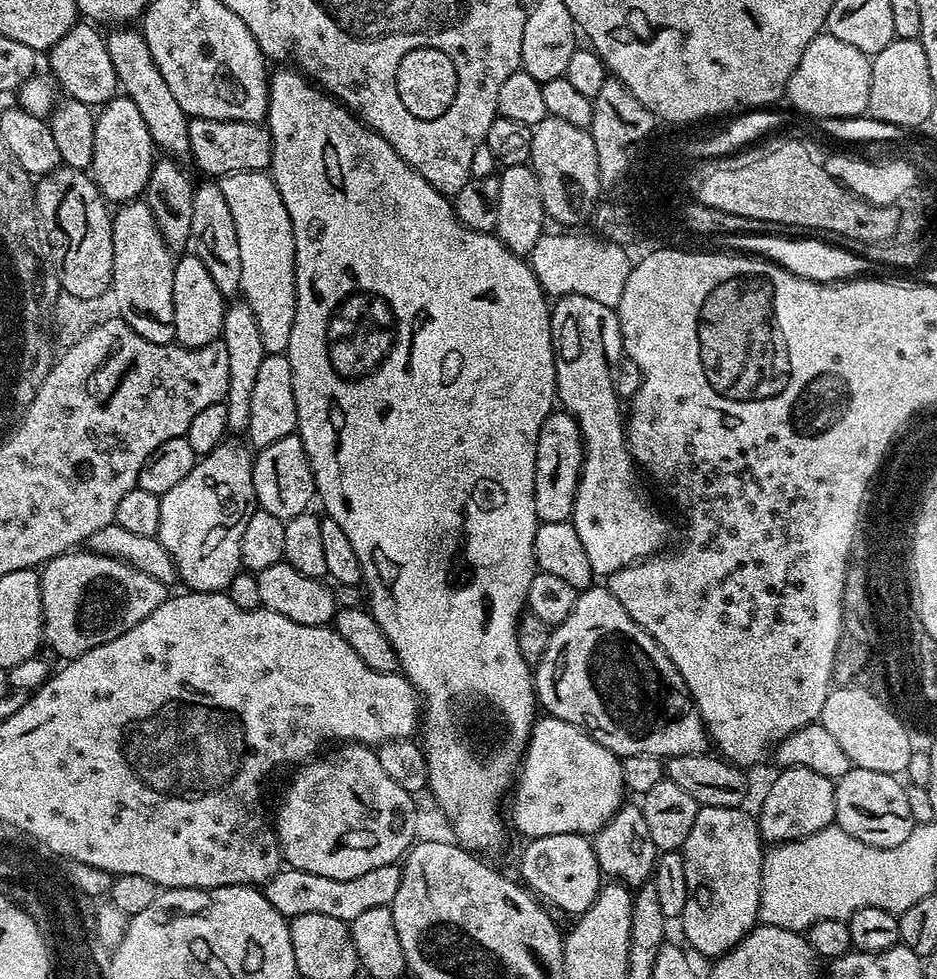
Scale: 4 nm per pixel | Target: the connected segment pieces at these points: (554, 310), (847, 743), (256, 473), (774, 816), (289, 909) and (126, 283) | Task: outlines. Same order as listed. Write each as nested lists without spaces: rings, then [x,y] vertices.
[[[570,293],[567,296],[561,296],[551,305],[550,311],[552,314],[552,349],[554,349],[554,362],[556,363],[556,394],[559,403],[562,405],[563,411],[571,412],[575,416],[580,433],[584,439],[584,468],[580,472],[580,485],[576,491],[576,502],[572,511],[571,524],[574,530],[578,530],[578,538],[582,538],[582,546],[586,549],[586,554],[590,557],[592,571],[597,577],[607,578],[612,573],[622,570],[626,566],[637,563],[641,560],[648,559],[649,556],[659,553],[665,547],[664,539],[668,536],[668,524],[662,517],[656,516],[654,509],[648,505],[648,500],[644,497],[644,492],[640,489],[640,480],[636,477],[638,473],[637,465],[632,459],[632,451],[628,449],[628,437],[626,435],[626,416],[625,413],[620,413],[621,397],[616,395],[616,382],[614,379],[613,369],[608,368],[610,356],[605,352],[600,352],[600,312],[607,312],[608,306],[601,306],[594,297],[584,297],[582,294]]]
[[[833,687],[826,698],[826,706],[822,706],[819,723],[830,730],[830,734],[834,734],[838,746],[846,750],[856,768],[893,774],[907,773],[914,751],[912,740],[908,737],[909,729],[887,703],[873,696],[867,689]]]
[[[299,435],[283,436],[278,438],[278,442],[270,442],[270,446],[259,449],[252,462],[252,477],[256,502],[261,512],[274,514],[274,518],[283,522],[313,507],[316,483]]]
[[[786,768],[777,773],[776,781],[769,786],[758,813],[762,841],[775,846],[787,844],[790,840],[803,840],[835,821],[838,789],[833,780],[805,768]]]
[[[399,863],[387,864],[378,866],[378,870],[366,870],[366,874],[358,878],[339,880],[284,866],[262,885],[262,891],[270,906],[274,906],[274,910],[286,918],[298,914],[330,914],[332,918],[351,922],[365,910],[392,905],[394,894],[398,894],[398,882],[402,882],[400,869]]]
[[[137,198],[131,202],[124,202],[119,205],[120,209],[115,209],[112,218],[112,237],[114,238],[114,266],[112,267],[112,279],[110,281],[110,296],[116,299],[116,308],[119,319],[126,322],[126,326],[130,330],[134,330],[134,334],[142,334],[142,338],[146,338],[146,342],[158,342],[159,344],[170,344],[175,341],[174,334],[174,254],[171,249],[166,246],[166,242],[162,238],[162,234],[158,230],[158,226],[154,222],[154,214],[150,212],[150,206],[144,203],[143,199]]]

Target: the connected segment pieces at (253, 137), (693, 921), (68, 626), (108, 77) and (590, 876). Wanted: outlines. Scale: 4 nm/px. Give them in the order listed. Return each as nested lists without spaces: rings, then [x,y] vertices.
[[[194,116],[188,122],[190,160],[208,178],[239,172],[263,172],[272,166],[272,135],[263,123],[234,122]]]
[[[765,849],[759,852],[683,852],[686,862],[686,906],[682,923],[687,947],[719,958],[757,927]]]
[[[73,550],[43,565],[40,597],[44,607],[43,643],[70,661],[94,646],[102,646],[126,634],[126,630],[138,626],[142,618],[154,614],[166,599],[166,586],[122,560],[99,556],[91,550]]]
[[[77,22],[48,49],[47,71],[56,81],[59,91],[67,99],[77,100],[89,106],[102,106],[118,92],[118,81],[114,62],[110,62],[107,39],[102,38],[101,29],[92,22]]]
[[[546,834],[537,840],[529,839],[525,844],[528,845],[520,856],[519,879],[539,897],[546,896],[556,907],[572,912],[571,914],[585,912],[602,887],[602,873],[598,866],[598,858],[592,849],[592,840],[588,836],[578,834]]]

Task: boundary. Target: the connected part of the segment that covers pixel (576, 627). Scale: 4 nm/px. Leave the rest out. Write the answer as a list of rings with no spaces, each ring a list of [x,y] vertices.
[[[607,586],[583,589],[576,597],[571,614],[552,628],[550,646],[534,668],[534,687],[539,707],[547,715],[583,728],[621,758],[634,754],[667,758],[704,752],[709,747],[707,727],[678,666],[674,666],[666,650],[654,642],[651,634],[626,614],[622,602],[614,598]]]

